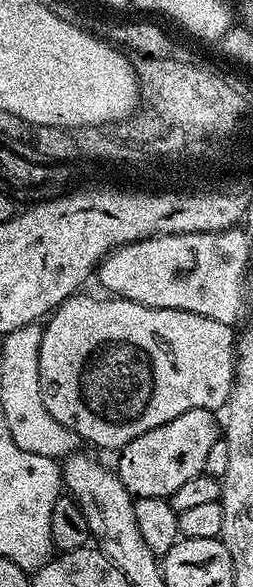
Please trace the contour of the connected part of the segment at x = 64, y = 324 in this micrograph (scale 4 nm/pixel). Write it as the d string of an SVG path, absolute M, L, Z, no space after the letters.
M76 294L69 297L64 304L60 304L54 312L46 317L43 327L39 350L39 373L41 374L41 398L45 402L45 410L61 422L69 431L79 435L80 441L96 444L99 448L115 448L121 450L133 438L153 430L157 426L165 426L165 422L173 422L185 410L197 410L198 408L222 409L223 404L229 398L231 387L235 381L235 341L237 332L234 327L225 322L217 322L213 318L205 318L201 314L193 314L185 310L173 310L172 308L147 308L132 300L122 298L107 298L111 300L98 300L95 296L83 296Z

